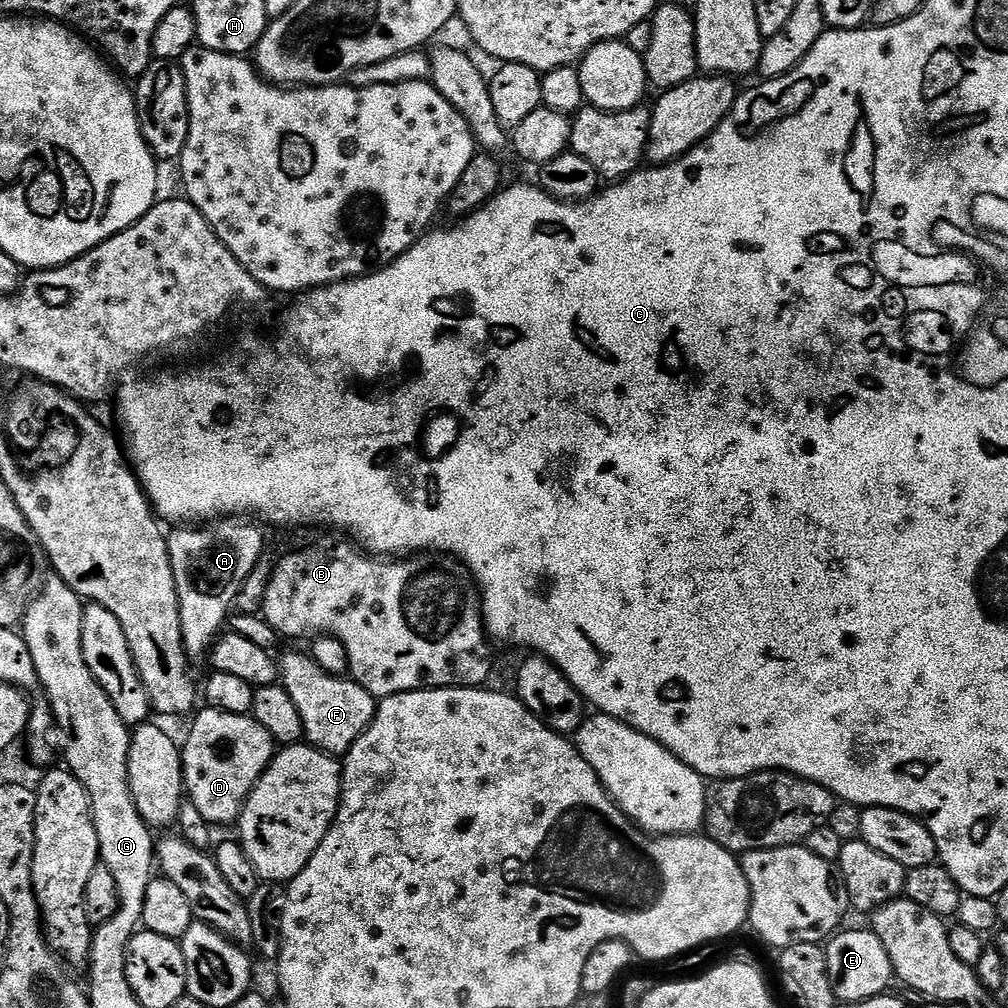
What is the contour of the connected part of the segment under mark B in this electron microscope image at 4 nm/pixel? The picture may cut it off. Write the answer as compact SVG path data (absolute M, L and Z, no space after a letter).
M346 538L344 540L320 540L309 548L300 548L289 556L275 561L272 576L265 588L262 603L264 621L281 637L289 636L292 640L300 640L303 636L315 638L317 636L333 636L346 648L346 658L351 679L366 689L371 696L383 698L393 696L399 692L420 692L424 688L479 688L487 685L488 675L492 672L492 660L488 657L490 637L484 630L482 619L482 604L473 591L474 581L468 575L463 564L457 562L447 554L413 554L407 558L381 558L375 554L365 554L359 547Z

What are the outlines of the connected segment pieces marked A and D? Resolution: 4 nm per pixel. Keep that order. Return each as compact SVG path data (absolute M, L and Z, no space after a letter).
M217 518L201 523L199 526L176 526L173 532L167 533L168 538L168 553L170 554L170 570L174 570L174 586L178 594L178 610L180 611L180 629L182 630L182 642L184 643L184 653L188 656L189 661L196 662L209 655L210 649L216 643L221 635L222 629L225 627L226 621L233 611L236 603L236 595L242 586L244 579L250 574L250 570L254 570L254 566L260 561L260 557L265 555L264 536L255 528L257 525L248 518Z
M207 706L201 707L201 712L195 713L196 721L192 724L192 729L188 732L188 737L185 738L184 744L182 740L182 751L180 753L180 763L184 765L184 791L186 793L187 803L194 806L194 810L198 810L198 814L202 814L202 818L206 818L206 822L210 826L216 824L232 824L235 825L240 819L240 812L244 808L244 802L247 800L248 795L252 793L253 786L258 782L258 778L268 768L274 755L274 742L270 738L270 734L264 727L258 726L256 719L252 715L239 716L238 714L226 714L217 708L209 708Z

